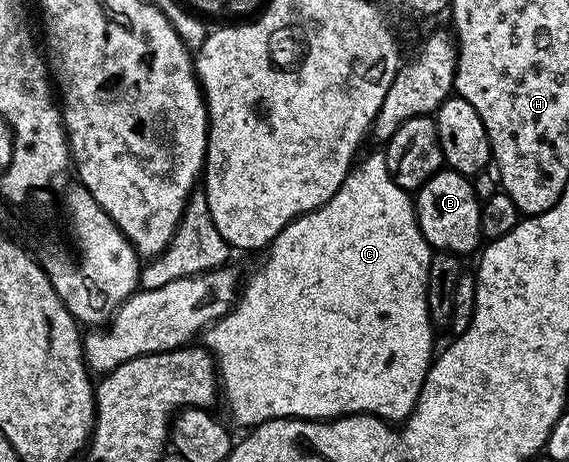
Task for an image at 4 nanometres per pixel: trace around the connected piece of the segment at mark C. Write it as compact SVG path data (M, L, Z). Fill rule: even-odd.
M376 152L369 158L363 158L361 157L354 168L349 170L342 188L334 192L334 196L326 205L296 218L272 241L266 250L268 259L246 278L236 305L227 314L222 315L213 326L209 326L202 335L203 345L216 359L218 382L222 387L222 402L224 398L233 420L244 426L243 428L260 426L272 418L331 420L342 418L345 414L372 414L376 418L384 419L385 422L400 424L411 416L412 409L416 406L428 375L428 368L434 361L434 327L426 304L426 276L434 250L420 231L413 195L394 184L386 168L383 153Z

